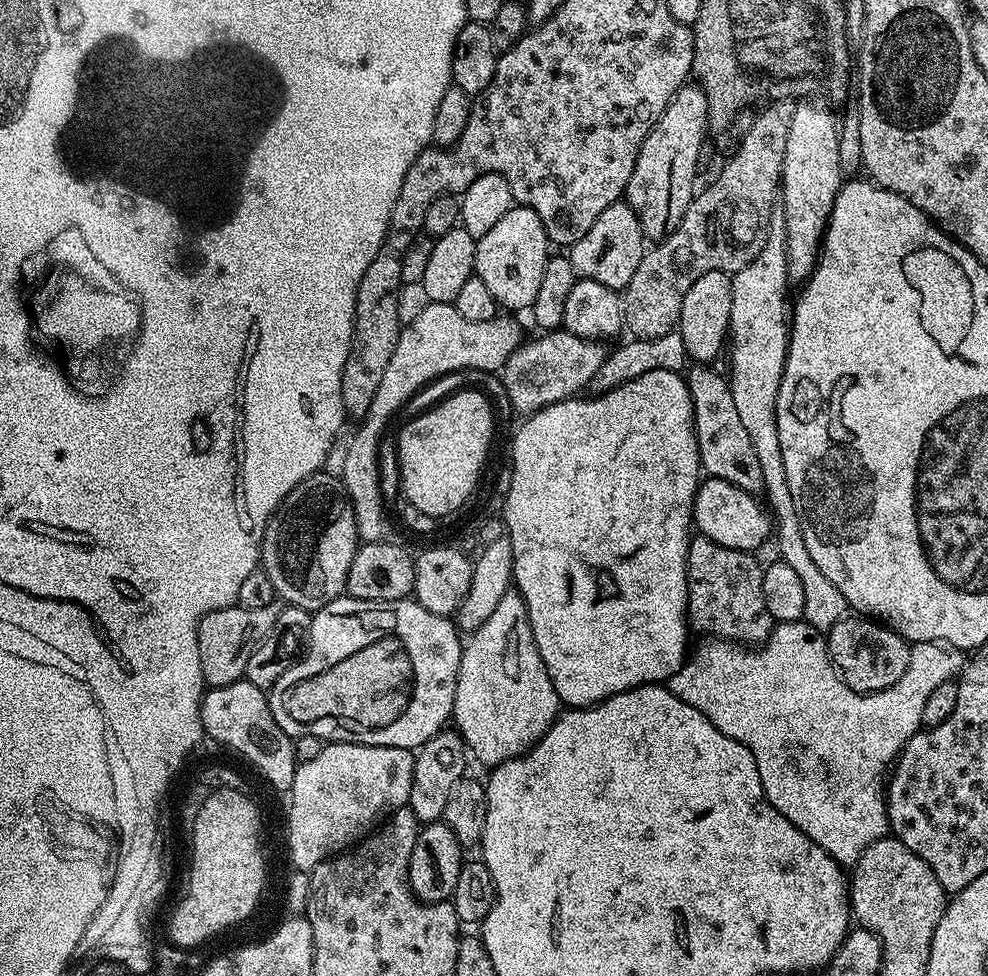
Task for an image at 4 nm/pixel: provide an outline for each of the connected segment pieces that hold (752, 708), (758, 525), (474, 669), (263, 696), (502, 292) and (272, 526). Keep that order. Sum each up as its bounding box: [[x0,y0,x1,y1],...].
[[666,620,965,865],[692,478,774,553],[452,590,562,766],[200,680,298,787],[474,206,550,310],[260,470,358,614]]

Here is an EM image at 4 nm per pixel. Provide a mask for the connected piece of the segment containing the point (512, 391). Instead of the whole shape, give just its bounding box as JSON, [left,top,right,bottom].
[502,330,606,414]

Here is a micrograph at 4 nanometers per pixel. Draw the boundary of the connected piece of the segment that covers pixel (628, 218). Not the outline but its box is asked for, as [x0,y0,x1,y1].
[566,202,646,290]

